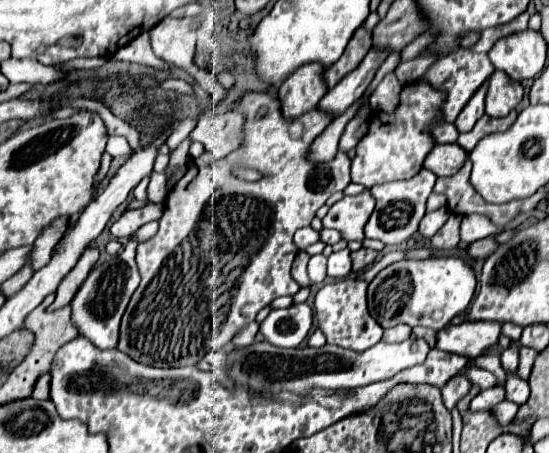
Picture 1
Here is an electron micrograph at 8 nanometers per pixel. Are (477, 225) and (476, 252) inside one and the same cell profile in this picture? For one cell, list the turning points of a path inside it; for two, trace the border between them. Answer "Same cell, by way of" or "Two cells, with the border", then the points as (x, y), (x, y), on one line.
Two cells, with the border (470, 245), (473, 242), (477, 242), (477, 240), (484, 240), (485, 238), (489, 238), (489, 236), (494, 237)

